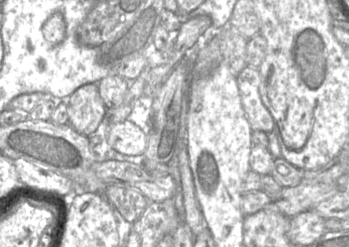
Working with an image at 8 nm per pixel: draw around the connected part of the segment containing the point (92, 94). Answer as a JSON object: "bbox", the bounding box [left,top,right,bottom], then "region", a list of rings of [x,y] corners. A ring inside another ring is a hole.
{"bbox":[66,83,107,136],"region":[[[97,83],[85,84],[76,89],[66,100],[66,106],[68,124],[85,136],[96,131],[107,112]]]}

